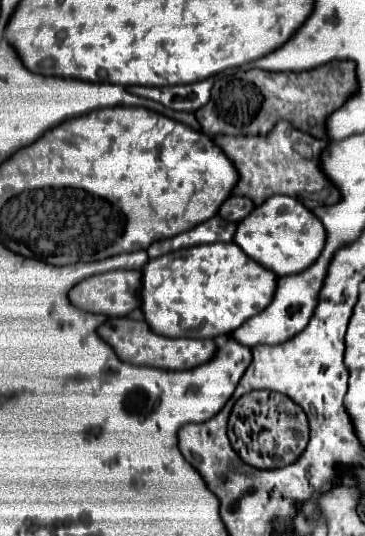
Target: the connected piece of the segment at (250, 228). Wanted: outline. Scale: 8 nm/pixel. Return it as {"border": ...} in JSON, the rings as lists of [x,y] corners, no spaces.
{"border":[[[275,195],[257,205],[249,217],[237,223],[237,235],[233,243],[241,247],[247,257],[283,277],[305,271],[305,267],[309,267],[319,257],[325,245],[325,229],[303,203],[287,195]]]}

